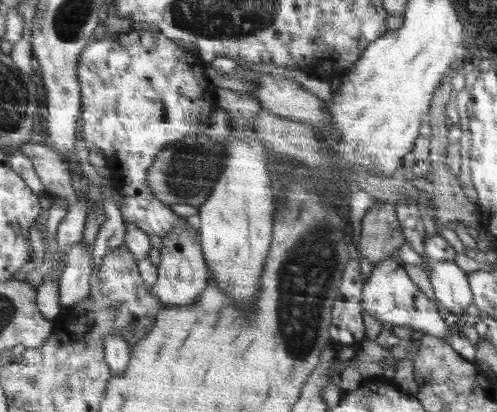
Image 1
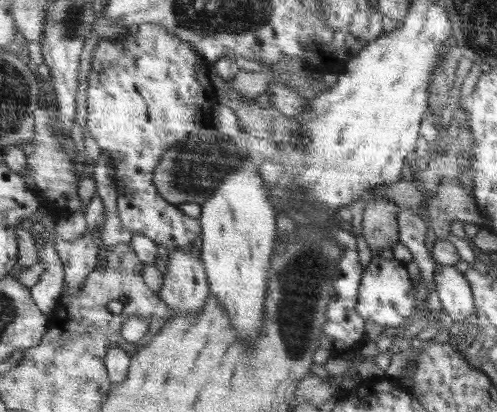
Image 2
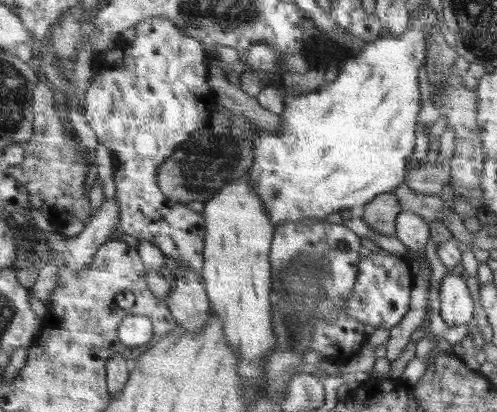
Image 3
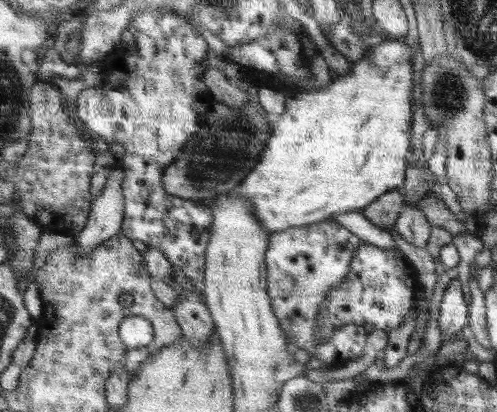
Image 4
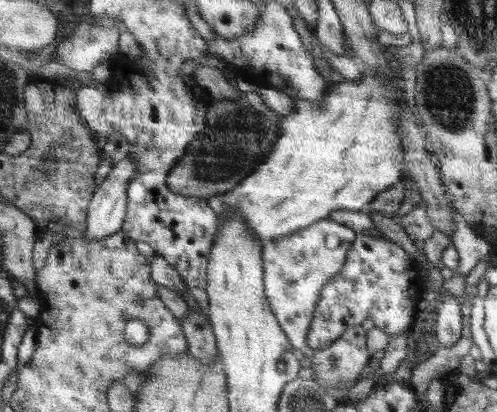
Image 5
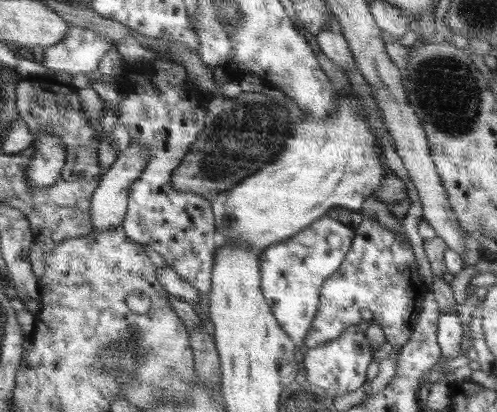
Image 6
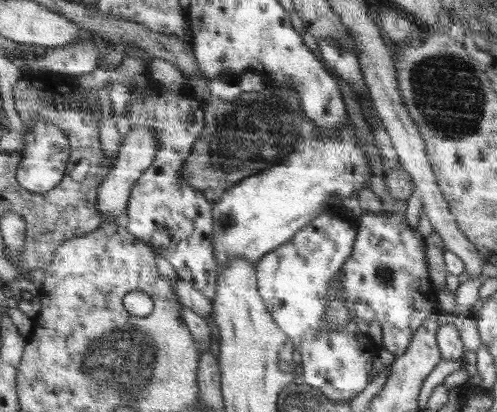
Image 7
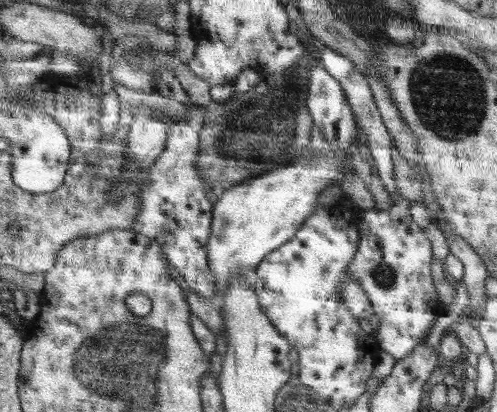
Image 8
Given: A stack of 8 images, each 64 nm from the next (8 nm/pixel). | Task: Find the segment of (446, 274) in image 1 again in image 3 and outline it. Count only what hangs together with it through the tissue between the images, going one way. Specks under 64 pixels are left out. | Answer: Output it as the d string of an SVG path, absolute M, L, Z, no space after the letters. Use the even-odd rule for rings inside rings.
M451 276L441 280L439 286L439 308L445 326L461 326L473 320L473 300L463 276Z

